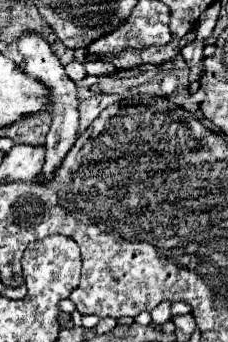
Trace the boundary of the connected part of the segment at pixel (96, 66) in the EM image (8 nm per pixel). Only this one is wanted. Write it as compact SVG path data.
M90 59L84 63L84 69L88 75L110 75L114 77L118 69L114 69L112 65L106 65L106 61L98 61L98 59Z

